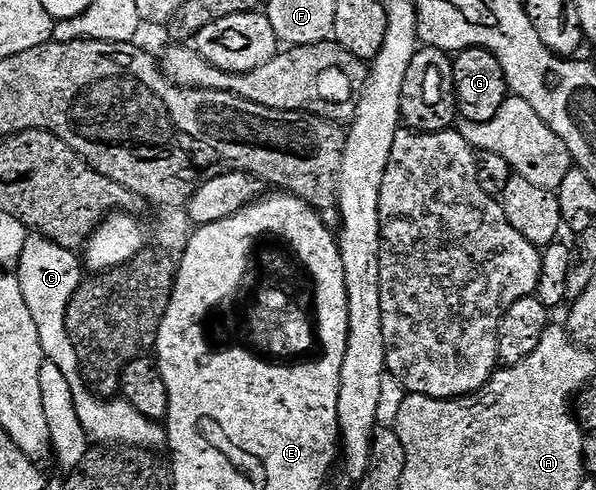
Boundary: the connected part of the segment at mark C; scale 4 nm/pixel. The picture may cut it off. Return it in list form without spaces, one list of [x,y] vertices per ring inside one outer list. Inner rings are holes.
[[[32,234],[27,237],[24,252],[20,252],[16,273],[20,280],[20,292],[24,292],[24,304],[28,304],[28,312],[32,315],[36,333],[40,336],[42,357],[45,361],[56,364],[60,372],[64,372],[68,388],[72,388],[76,416],[80,416],[80,424],[84,424],[84,432],[90,437],[91,443],[105,444],[110,448],[161,451],[161,446],[163,449],[168,442],[162,422],[154,422],[148,416],[142,416],[121,397],[109,398],[95,394],[82,377],[82,365],[76,356],[72,336],[68,336],[66,331],[66,313],[76,288],[84,281],[83,259],[75,251],[60,248],[60,244]]]

